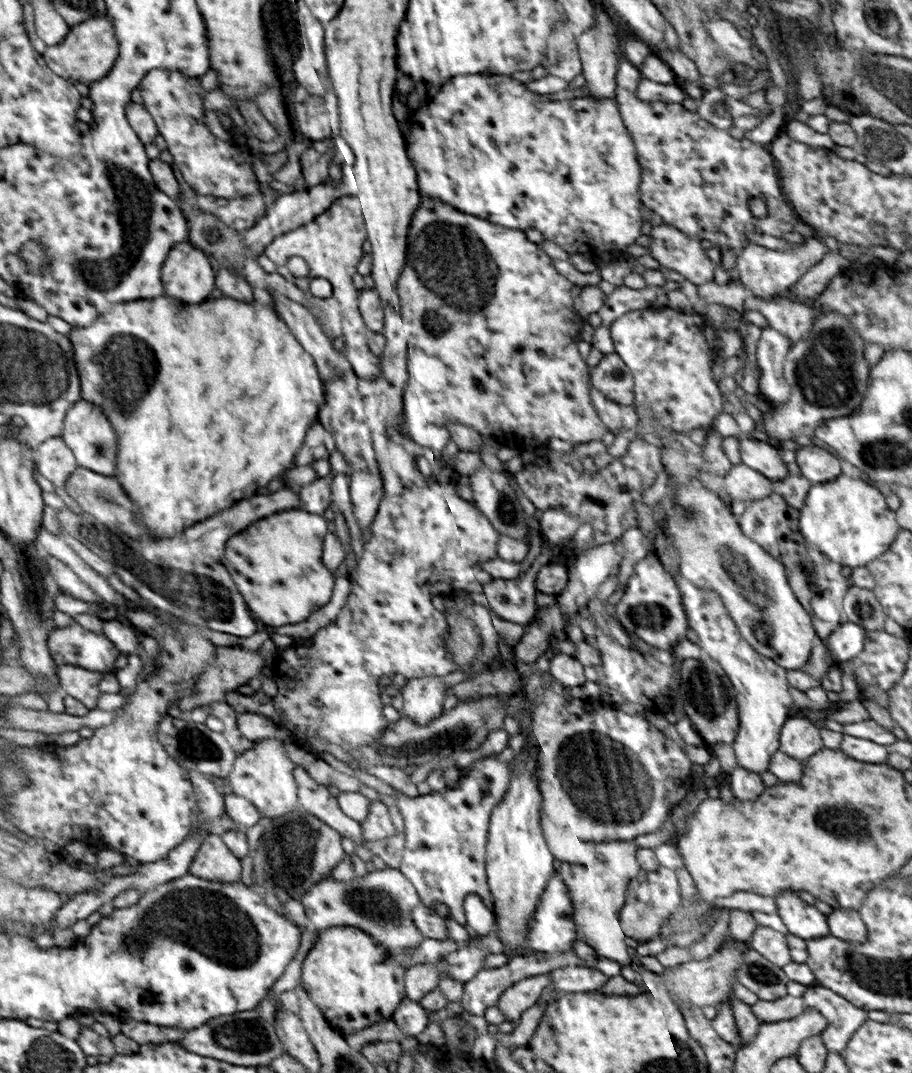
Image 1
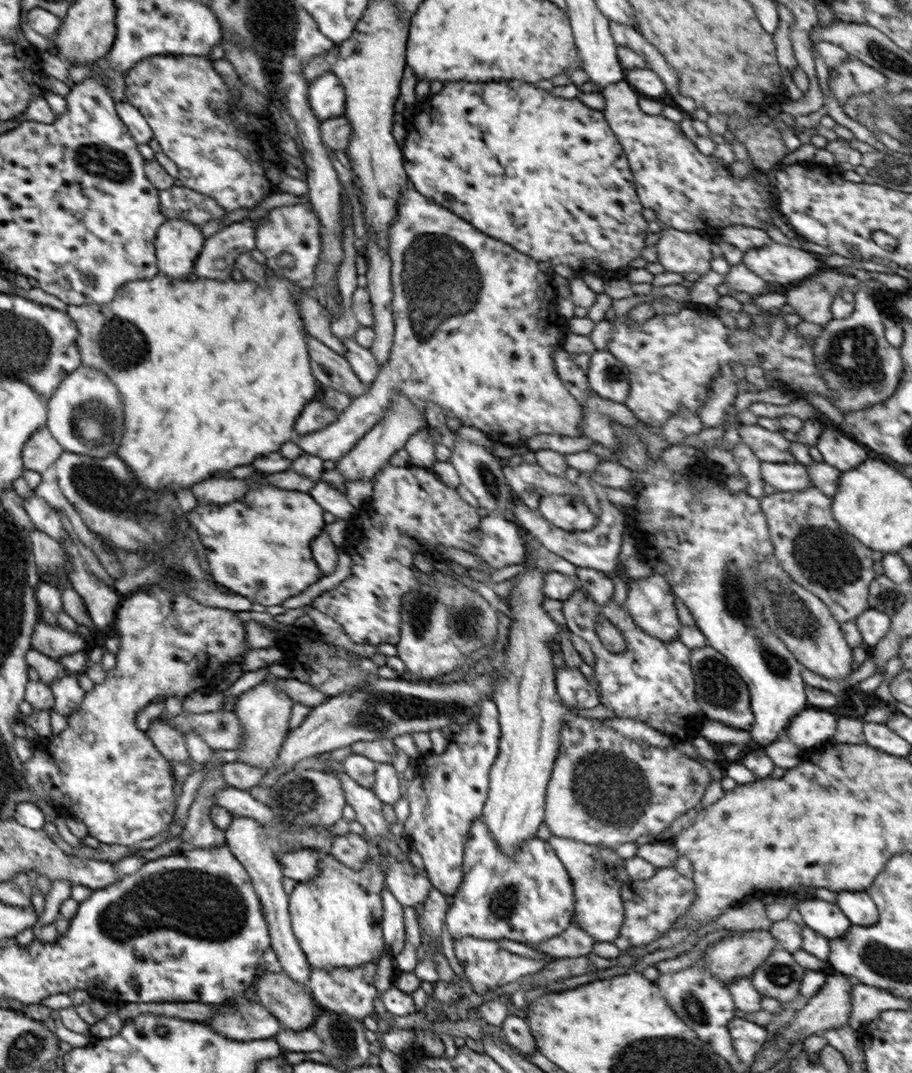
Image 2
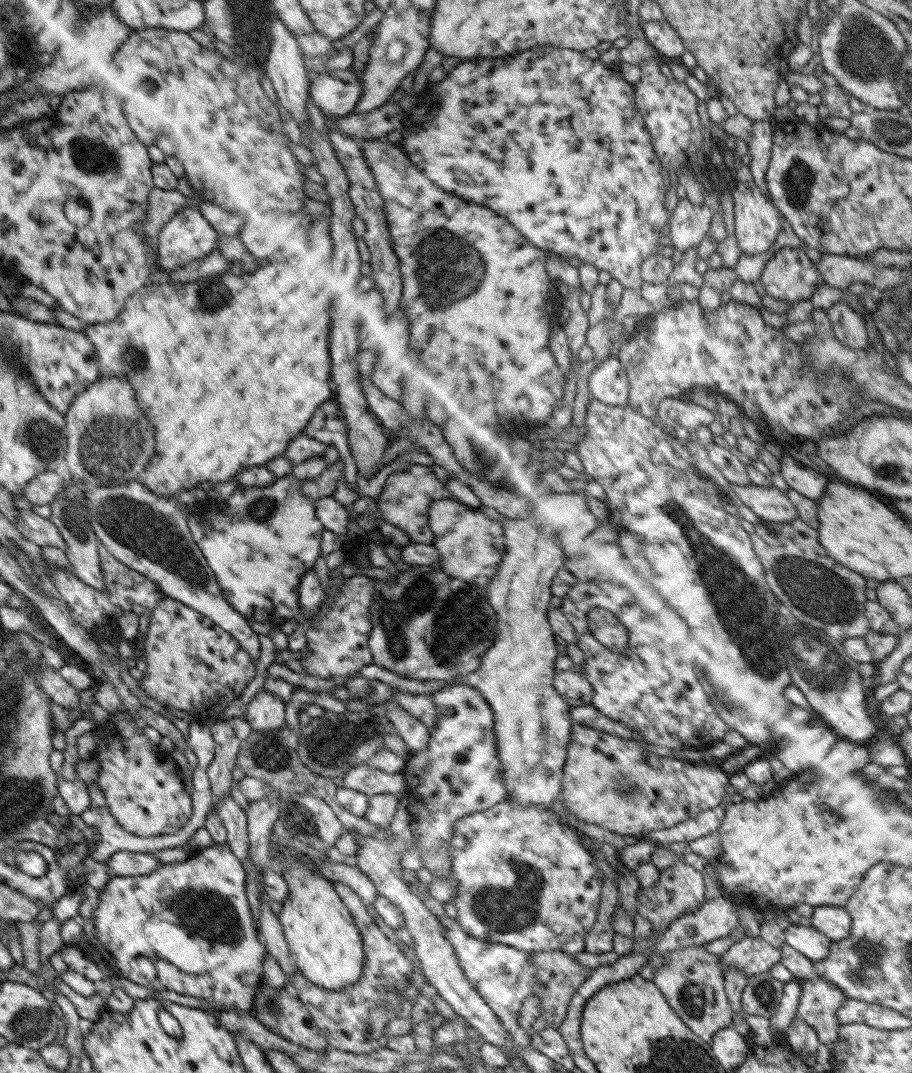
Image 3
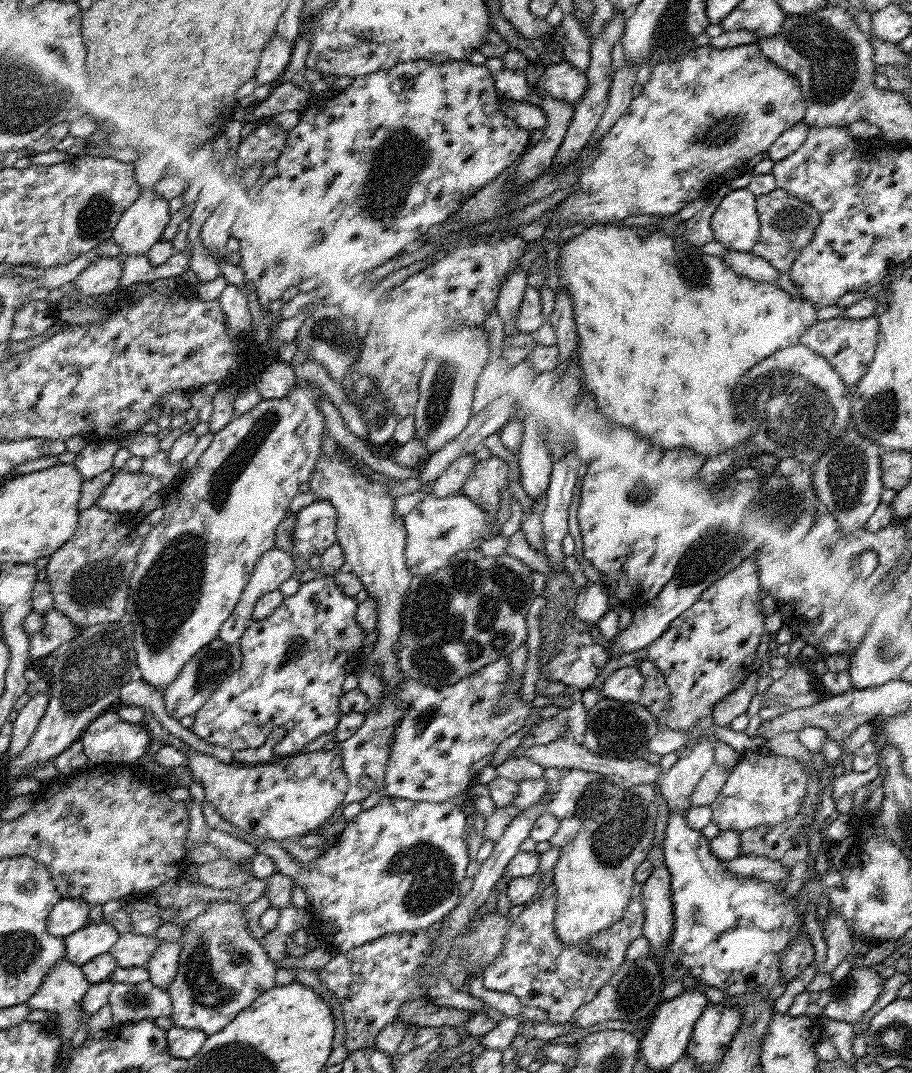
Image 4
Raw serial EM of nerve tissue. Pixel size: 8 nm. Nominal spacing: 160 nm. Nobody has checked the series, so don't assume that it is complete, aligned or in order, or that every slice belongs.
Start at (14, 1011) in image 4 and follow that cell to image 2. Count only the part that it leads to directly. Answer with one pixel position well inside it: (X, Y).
(868, 1003)

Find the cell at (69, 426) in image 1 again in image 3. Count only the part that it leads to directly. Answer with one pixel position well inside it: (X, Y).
(108, 443)

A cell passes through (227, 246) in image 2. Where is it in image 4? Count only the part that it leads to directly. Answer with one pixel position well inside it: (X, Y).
(751, 267)

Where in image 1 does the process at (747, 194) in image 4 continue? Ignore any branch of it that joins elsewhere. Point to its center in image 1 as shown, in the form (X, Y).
(189, 276)

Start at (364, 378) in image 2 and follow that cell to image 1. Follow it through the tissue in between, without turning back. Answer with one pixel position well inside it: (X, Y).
(333, 244)

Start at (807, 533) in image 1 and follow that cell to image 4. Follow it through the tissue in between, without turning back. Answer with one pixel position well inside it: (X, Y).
(31, 517)

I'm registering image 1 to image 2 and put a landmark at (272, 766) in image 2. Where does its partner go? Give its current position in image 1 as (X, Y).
(278, 798)

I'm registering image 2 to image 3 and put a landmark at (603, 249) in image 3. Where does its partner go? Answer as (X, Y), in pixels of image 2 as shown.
(587, 260)

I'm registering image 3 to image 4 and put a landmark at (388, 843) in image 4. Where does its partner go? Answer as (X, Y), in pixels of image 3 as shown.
(527, 843)

